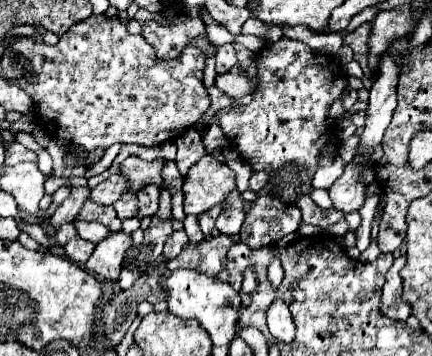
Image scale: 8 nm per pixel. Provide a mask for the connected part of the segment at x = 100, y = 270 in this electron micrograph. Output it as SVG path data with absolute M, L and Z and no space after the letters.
M115 232L95 246L91 258L85 262L85 268L101 278L115 282L121 274L123 256L129 246L131 246L131 236L125 232Z

